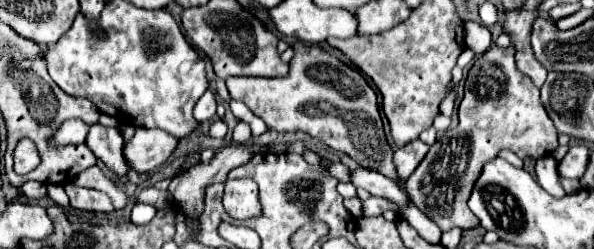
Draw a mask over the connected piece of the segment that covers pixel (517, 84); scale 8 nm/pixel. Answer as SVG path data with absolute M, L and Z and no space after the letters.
M492 44L474 60L458 116L460 124L440 134L406 182L412 202L444 232L450 228L468 230L478 226L478 218L466 202L476 176L480 176L480 166L488 158L496 158L502 148L508 148L520 158L532 156L538 160L558 148L558 132L540 102L540 90L516 68L514 46L500 48Z

